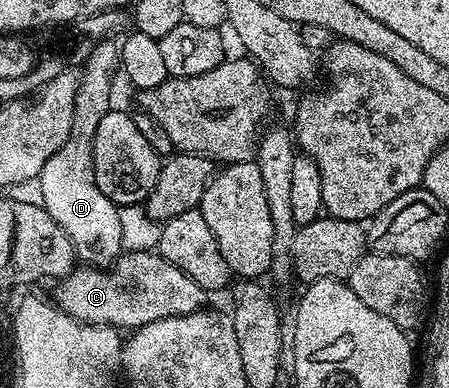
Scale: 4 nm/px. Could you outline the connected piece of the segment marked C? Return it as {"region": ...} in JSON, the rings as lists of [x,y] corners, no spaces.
{"region":[[[156,250],[127,251],[109,268],[76,266],[59,284],[58,308],[80,323],[110,325],[117,330],[133,330],[169,316],[186,316],[199,311],[208,300],[203,288]]]}

